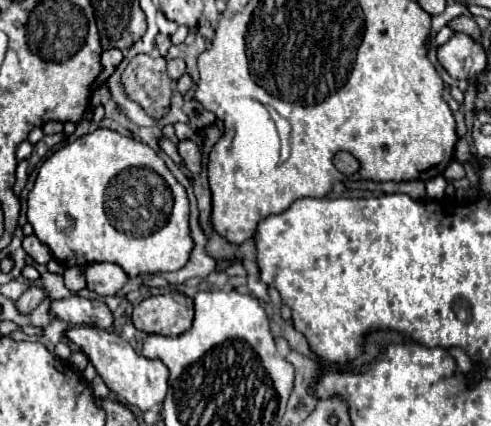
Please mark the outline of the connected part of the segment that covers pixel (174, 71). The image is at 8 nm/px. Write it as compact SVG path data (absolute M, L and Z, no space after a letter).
M170 59L168 61L168 77L170 79L180 79L182 75L184 75L184 71L186 71L186 63L182 61L182 59Z

